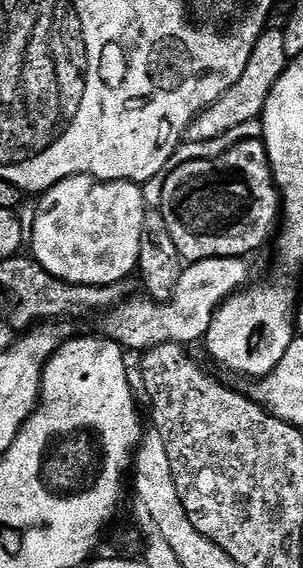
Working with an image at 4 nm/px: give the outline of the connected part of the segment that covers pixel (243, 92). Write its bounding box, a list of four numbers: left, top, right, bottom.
[187,28,287,143]

